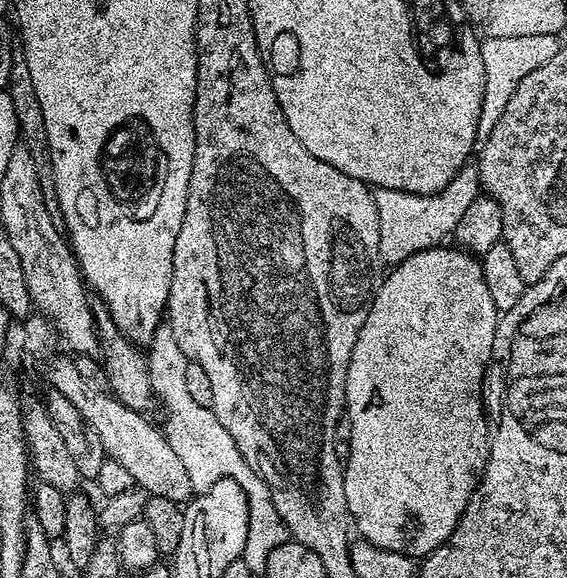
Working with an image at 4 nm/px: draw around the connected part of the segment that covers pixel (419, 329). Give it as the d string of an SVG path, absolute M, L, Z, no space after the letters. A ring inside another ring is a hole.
M438 246L435 248L428 248L419 254L413 254L411 258L407 258L403 263L396 265L392 269L393 272L384 277L381 282L381 288L375 294L375 302L371 306L371 310L367 314L367 322L363 322L363 330L359 330L359 338L355 342L355 350L351 350L351 362L347 366L347 386L345 387L345 411L347 413L347 428L349 424L349 460L344 461L343 467L345 470L345 493L347 494L347 502L349 503L349 515L352 523L359 531L360 539L369 540L375 546L379 546L383 550L395 550L399 554L407 554L414 558L424 558L429 553L434 552L437 547L445 540L449 539L449 535L455 530L455 526L459 522L459 518L463 514L463 510L469 504L473 492L477 488L478 482L481 480L481 475L485 472L487 466L487 458L489 457L489 429L491 427L490 421L487 419L487 405L483 399L483 389L485 384L485 371L491 368L491 361L494 359L493 343L495 342L495 330L497 329L497 322L499 313L495 302L491 300L491 290L487 288L487 282L483 276L481 269L481 261L476 255L470 254L460 247L452 246Z

